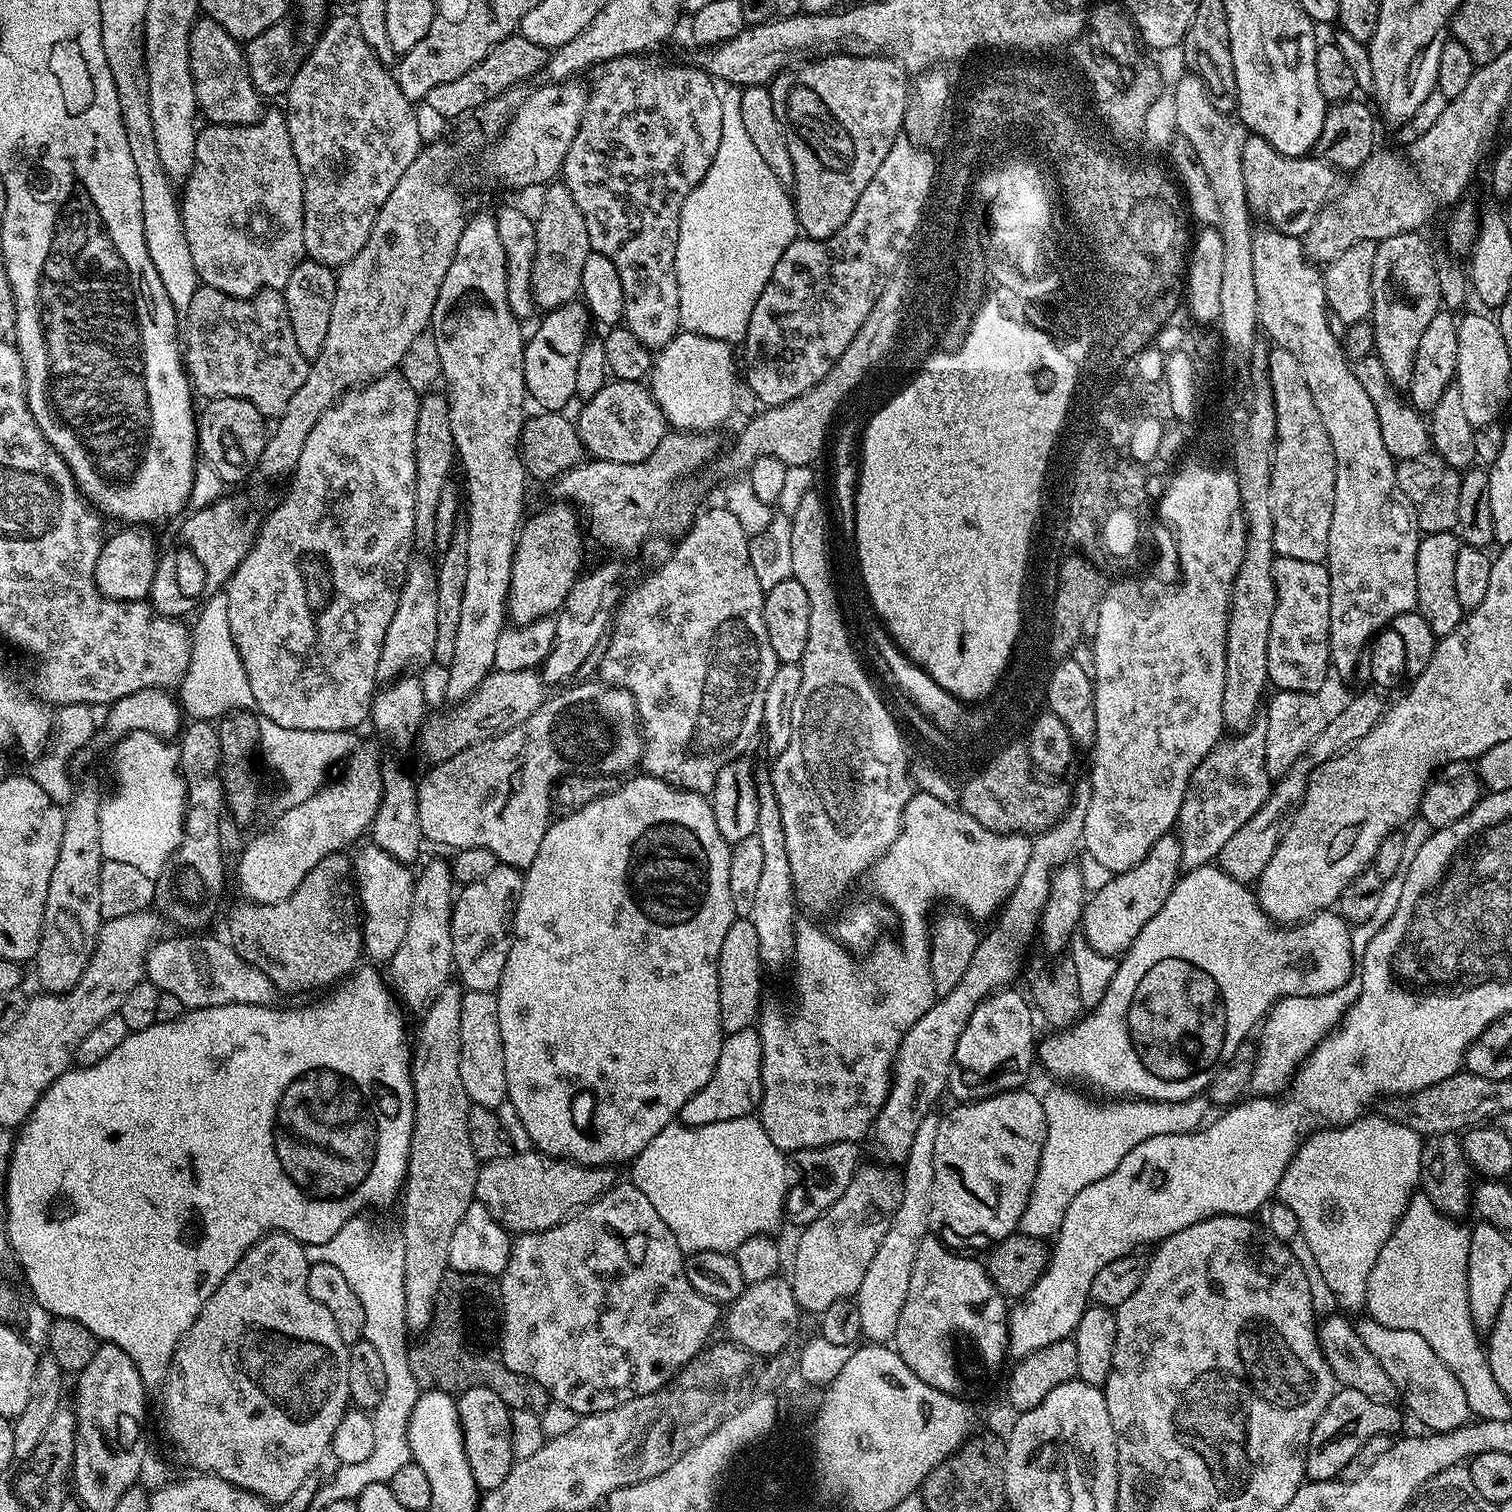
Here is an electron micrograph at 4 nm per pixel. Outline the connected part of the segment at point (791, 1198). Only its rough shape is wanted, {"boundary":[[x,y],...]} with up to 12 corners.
{"boundary":[[847,1140],[791,1157],[784,1215],[830,1210],[862,1164]]}

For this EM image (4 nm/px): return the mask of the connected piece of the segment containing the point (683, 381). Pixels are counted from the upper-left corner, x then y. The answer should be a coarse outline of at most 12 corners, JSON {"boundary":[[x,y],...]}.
{"boundary":[[677,332],[650,391],[681,432],[711,433],[736,408],[733,345]]}

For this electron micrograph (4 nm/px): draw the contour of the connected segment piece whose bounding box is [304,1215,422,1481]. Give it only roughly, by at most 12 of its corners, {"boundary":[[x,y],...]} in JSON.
{"boundary":[[363,1215],[304,1253],[330,1262],[366,1310],[386,1373],[385,1481],[410,1463],[404,1257]]}

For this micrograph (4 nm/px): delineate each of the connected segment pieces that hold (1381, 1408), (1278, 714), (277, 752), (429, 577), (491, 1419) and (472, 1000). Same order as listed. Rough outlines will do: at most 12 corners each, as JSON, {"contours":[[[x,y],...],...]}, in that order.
{"contours":[[[1340,1388],[1310,1434],[1304,1475],[1334,1480],[1401,1409]],[[1273,691],[1264,765],[1279,778],[1322,734],[1319,695]],[[260,716],[259,755],[281,805],[306,802],[352,752],[352,732]],[[413,559],[378,662],[391,682],[431,661],[438,584]],[[494,1390],[459,1393],[466,1462],[481,1493],[514,1463],[512,1413]],[[495,992],[462,998],[462,1086],[473,1104],[508,1099]]]}

